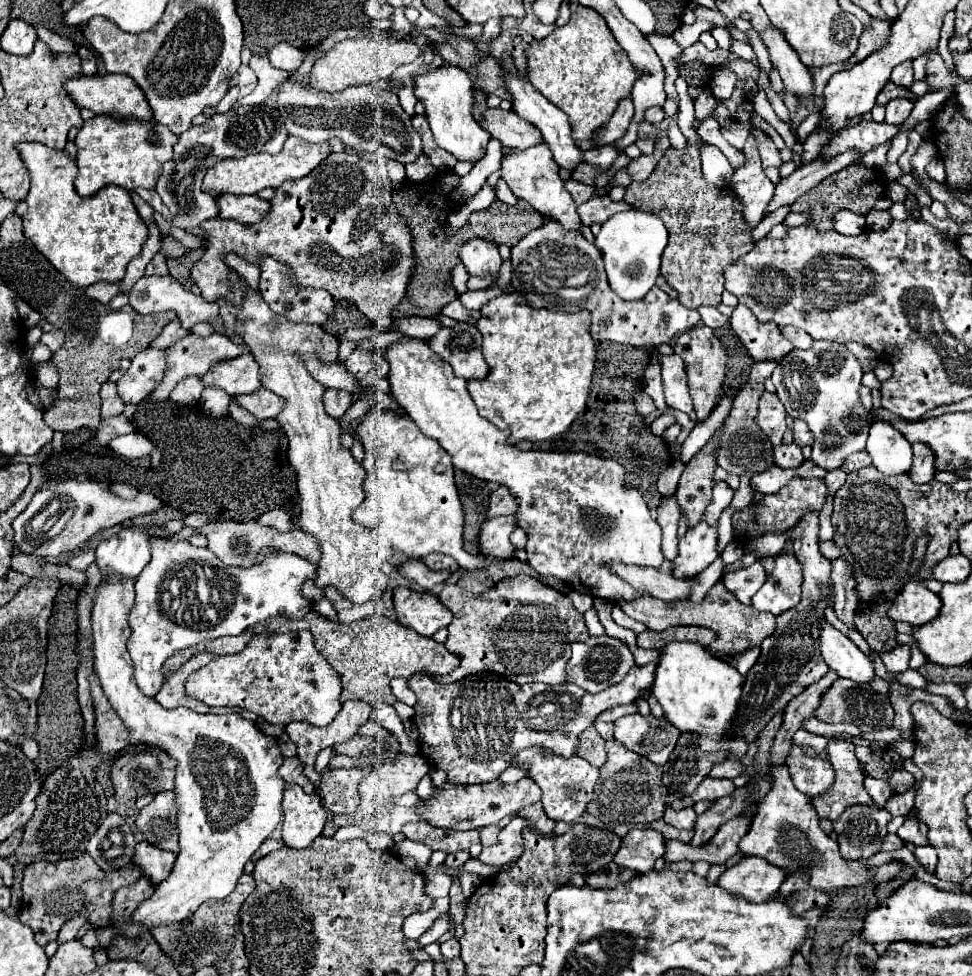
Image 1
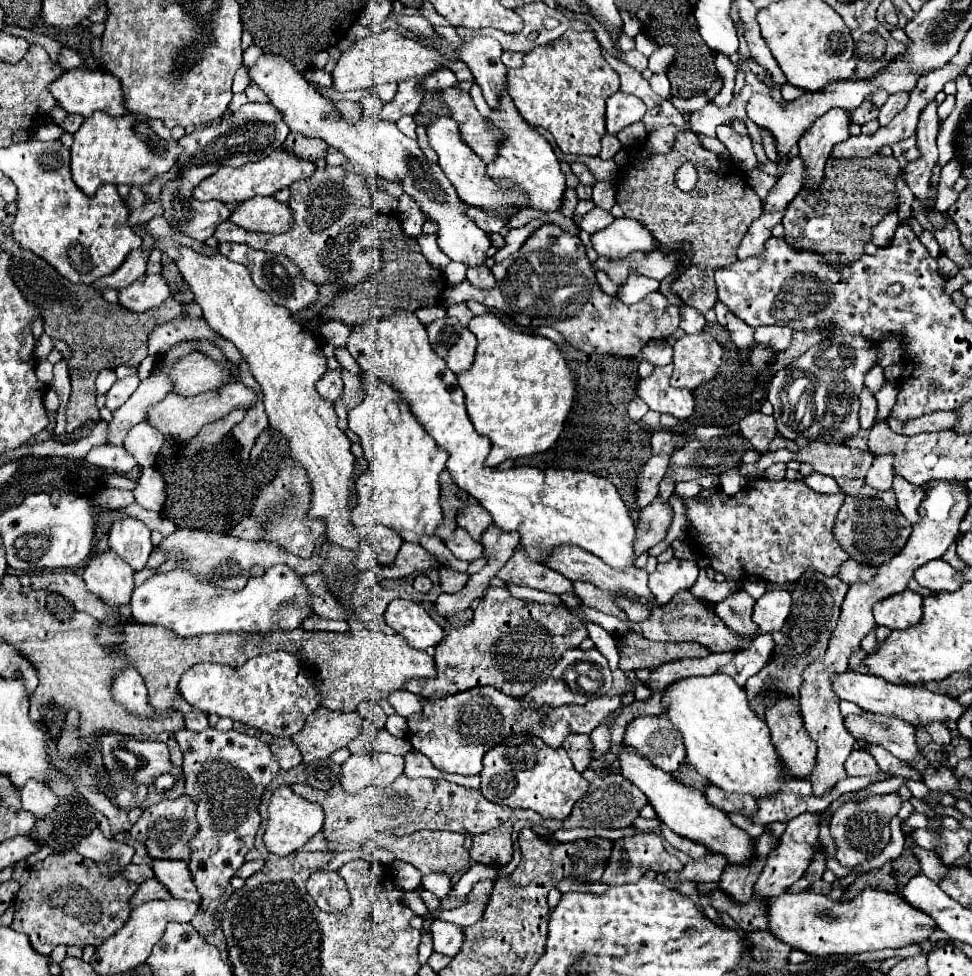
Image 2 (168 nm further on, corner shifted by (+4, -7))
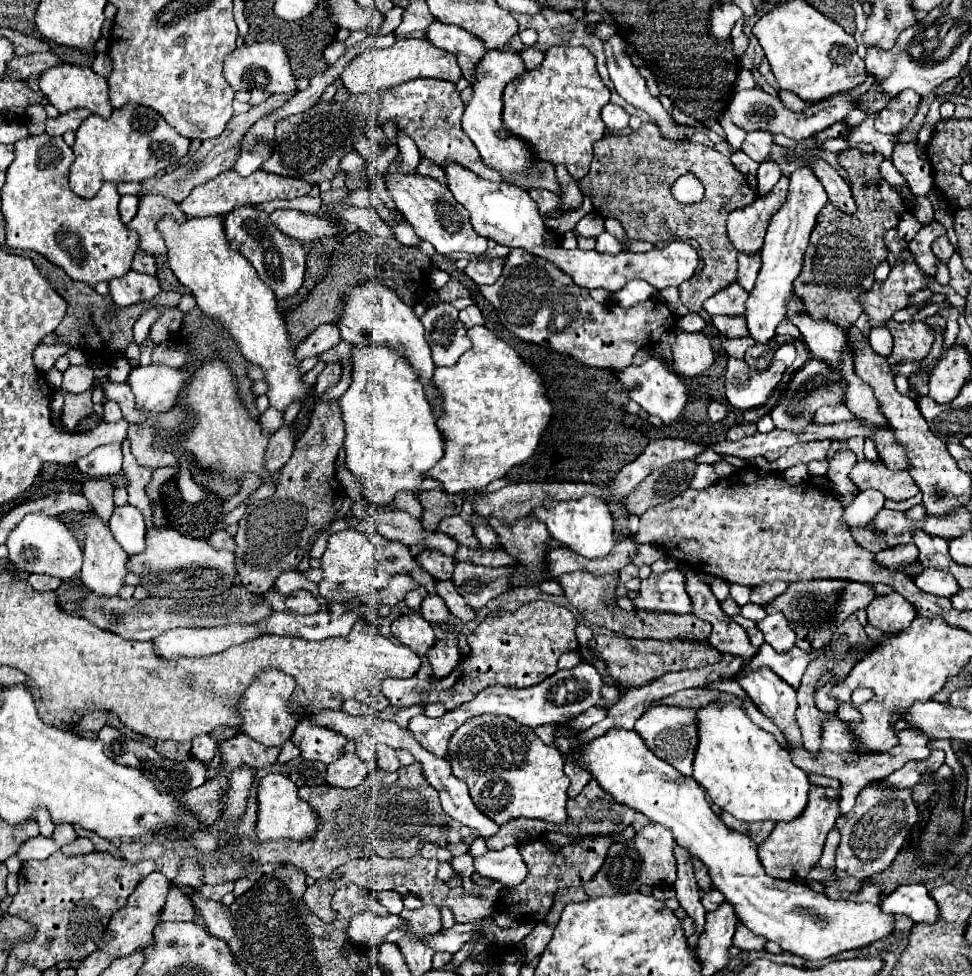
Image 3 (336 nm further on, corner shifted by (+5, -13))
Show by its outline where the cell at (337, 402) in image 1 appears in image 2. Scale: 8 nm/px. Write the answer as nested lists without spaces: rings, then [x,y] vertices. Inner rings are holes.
[[[339,370],[327,372],[327,374],[319,380],[319,382],[317,382],[317,392],[319,392],[319,396],[321,396],[323,400],[335,404],[335,402],[341,398],[341,394],[343,394],[343,382],[341,382]]]

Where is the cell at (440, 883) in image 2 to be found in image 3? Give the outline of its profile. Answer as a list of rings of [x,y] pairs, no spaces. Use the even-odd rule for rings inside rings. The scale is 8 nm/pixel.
[[[422,906],[420,910],[402,910],[400,918],[406,920],[406,932],[426,936],[440,930],[440,908],[438,906]]]

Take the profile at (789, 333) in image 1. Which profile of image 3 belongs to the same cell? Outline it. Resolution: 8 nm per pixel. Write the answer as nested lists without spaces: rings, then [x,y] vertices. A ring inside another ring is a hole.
[[[746,336],[746,338],[736,338],[736,340],[724,340],[724,350],[726,350],[728,356],[740,360],[740,356],[742,356],[748,348],[752,348],[754,344],[756,344],[756,342],[750,340],[750,336]]]

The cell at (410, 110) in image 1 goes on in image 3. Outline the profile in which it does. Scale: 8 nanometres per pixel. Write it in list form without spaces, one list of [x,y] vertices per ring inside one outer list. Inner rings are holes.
[[[402,132],[398,134],[398,156],[396,156],[396,162],[398,162],[398,168],[404,172],[416,172],[416,166],[420,162],[420,154],[416,150],[416,144],[412,140],[408,140],[408,136],[402,136]]]

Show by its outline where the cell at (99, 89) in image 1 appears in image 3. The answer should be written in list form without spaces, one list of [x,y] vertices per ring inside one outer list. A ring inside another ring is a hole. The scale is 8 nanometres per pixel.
[[[58,64],[44,70],[38,76],[38,86],[42,94],[50,100],[52,106],[58,108],[60,114],[66,114],[74,108],[88,108],[92,114],[108,118],[112,114],[112,104],[108,100],[108,84],[102,76],[94,74],[88,66],[74,66],[74,64]]]

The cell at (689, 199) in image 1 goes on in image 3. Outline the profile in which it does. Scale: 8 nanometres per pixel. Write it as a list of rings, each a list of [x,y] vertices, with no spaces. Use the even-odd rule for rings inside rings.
[[[644,122],[628,136],[600,138],[594,144],[594,164],[590,172],[578,180],[578,186],[584,196],[590,196],[594,210],[602,218],[618,220],[632,240],[656,244],[674,238],[692,238],[700,244],[702,268],[680,284],[680,300],[688,310],[700,312],[710,296],[734,282],[738,252],[734,252],[726,236],[726,218],[732,210],[752,204],[756,194],[748,188],[746,176],[732,166],[730,158],[696,142],[670,144],[670,140],[662,140],[656,124]],[[686,172],[694,172],[706,188],[698,204],[680,204],[670,192],[676,178]]]

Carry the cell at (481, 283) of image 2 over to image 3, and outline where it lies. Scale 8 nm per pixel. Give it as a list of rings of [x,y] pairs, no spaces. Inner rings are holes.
[[[472,258],[470,264],[466,266],[466,274],[476,282],[476,284],[494,284],[498,276],[502,274],[504,268],[504,258]]]

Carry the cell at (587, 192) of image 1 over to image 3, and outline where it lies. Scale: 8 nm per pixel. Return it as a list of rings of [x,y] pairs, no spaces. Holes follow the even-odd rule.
[[[530,188],[528,194],[536,200],[542,216],[544,216],[546,212],[550,212],[550,210],[556,210],[556,212],[558,212],[558,194],[556,194],[556,192],[542,190],[542,188]]]

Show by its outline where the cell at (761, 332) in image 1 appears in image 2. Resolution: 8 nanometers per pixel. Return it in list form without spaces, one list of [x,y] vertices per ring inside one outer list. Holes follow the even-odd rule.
[[[727,314],[727,330],[731,334],[731,340],[737,344],[737,348],[743,350],[751,350],[755,346],[755,338],[753,338],[753,328],[747,326],[741,318],[737,318],[735,314]]]

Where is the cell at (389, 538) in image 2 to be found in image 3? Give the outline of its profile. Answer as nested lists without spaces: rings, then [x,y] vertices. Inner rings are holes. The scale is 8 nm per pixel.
[[[352,528],[336,532],[328,538],[328,548],[320,558],[322,564],[322,580],[318,584],[320,596],[332,600],[332,602],[354,602],[362,600],[368,594],[376,594],[384,590],[394,574],[408,574],[418,584],[423,585],[428,591],[428,598],[421,604],[420,614],[430,624],[446,624],[448,608],[435,591],[435,579],[422,570],[422,566],[416,562],[416,558],[410,554],[410,548],[400,540],[388,540],[384,536],[364,536],[362,532],[354,532]]]

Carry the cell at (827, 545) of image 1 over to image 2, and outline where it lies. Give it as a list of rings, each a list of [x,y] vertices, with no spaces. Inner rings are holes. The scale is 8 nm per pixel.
[[[757,480],[751,488],[745,492],[741,490],[735,496],[725,496],[721,490],[715,492],[709,500],[695,502],[687,498],[687,518],[689,518],[689,530],[691,540],[695,548],[701,554],[707,554],[713,560],[713,568],[717,572],[723,572],[727,578],[747,578],[747,576],[759,576],[765,582],[773,584],[793,584],[807,568],[815,568],[823,572],[825,576],[835,576],[841,562],[847,560],[847,554],[843,554],[839,542],[835,542],[831,530],[835,516],[843,504],[845,494],[821,494],[807,486],[807,482],[801,480]]]

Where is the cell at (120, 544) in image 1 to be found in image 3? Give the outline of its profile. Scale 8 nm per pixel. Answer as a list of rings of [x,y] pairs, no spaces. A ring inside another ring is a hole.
[[[130,504],[116,506],[108,524],[110,524],[110,530],[114,532],[114,538],[122,544],[126,554],[138,554],[144,550],[146,524],[138,508]]]

